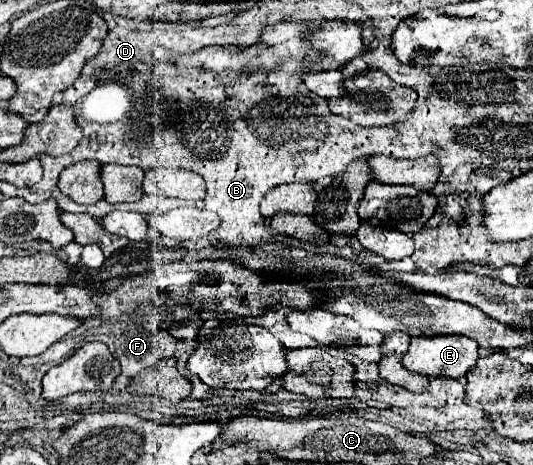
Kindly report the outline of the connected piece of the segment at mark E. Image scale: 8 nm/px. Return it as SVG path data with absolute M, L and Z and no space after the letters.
M435 335L435 337L413 337L409 351L403 355L403 365L421 375L429 377L449 377L449 379L461 379L477 361L477 343L463 335Z

